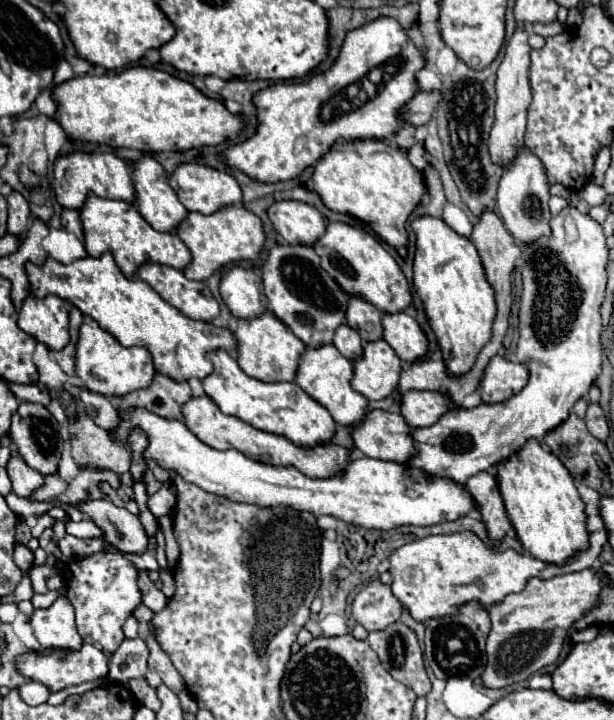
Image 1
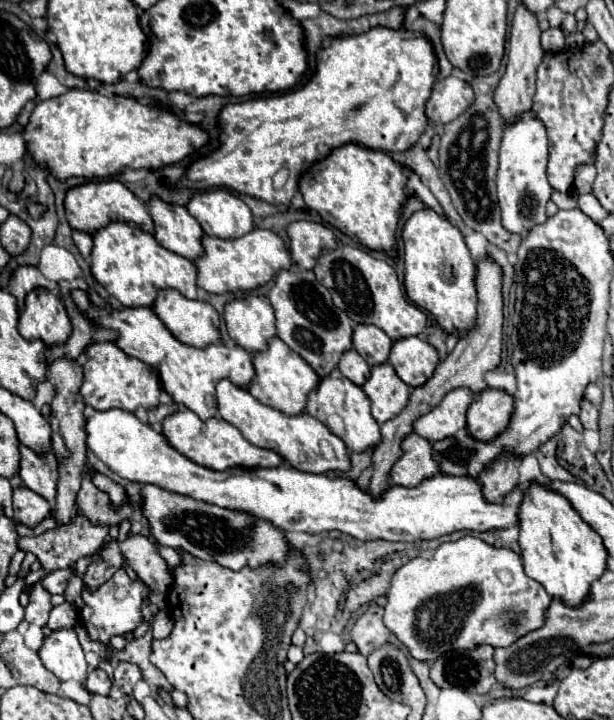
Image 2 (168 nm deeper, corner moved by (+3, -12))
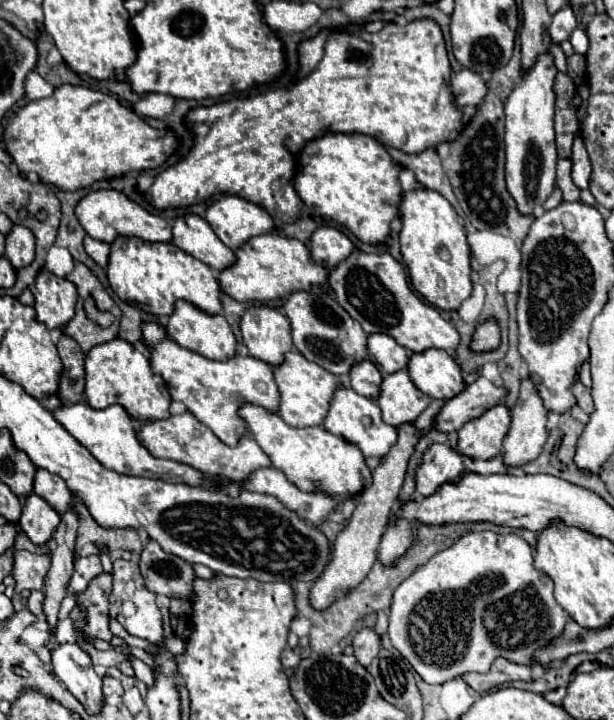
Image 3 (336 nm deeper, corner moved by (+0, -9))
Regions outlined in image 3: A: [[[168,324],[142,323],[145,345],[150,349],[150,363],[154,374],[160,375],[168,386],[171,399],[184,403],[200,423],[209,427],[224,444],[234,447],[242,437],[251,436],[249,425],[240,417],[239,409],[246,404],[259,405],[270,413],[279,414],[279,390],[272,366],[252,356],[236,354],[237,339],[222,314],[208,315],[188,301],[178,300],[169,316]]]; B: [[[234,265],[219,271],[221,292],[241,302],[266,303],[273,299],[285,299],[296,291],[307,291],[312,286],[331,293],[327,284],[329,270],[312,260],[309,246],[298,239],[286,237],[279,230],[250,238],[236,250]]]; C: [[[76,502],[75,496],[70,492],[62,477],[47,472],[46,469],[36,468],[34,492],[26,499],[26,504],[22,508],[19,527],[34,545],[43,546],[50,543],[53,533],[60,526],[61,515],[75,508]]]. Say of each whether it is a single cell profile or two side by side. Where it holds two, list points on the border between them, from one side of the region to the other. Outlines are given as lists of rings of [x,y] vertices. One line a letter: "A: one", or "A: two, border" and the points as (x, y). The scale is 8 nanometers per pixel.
A: two, border (165, 326), (166, 334), (175, 342), (203, 356), (213, 360), (225, 360), (236, 355)
B: one
C: two, border (33, 494), (38, 494), (60, 516)

